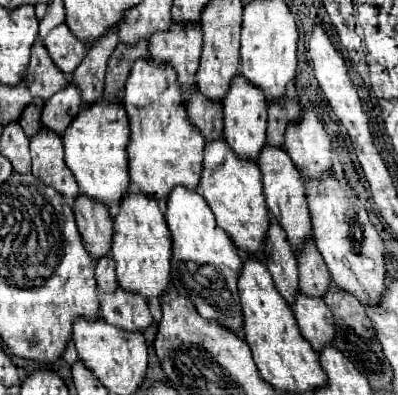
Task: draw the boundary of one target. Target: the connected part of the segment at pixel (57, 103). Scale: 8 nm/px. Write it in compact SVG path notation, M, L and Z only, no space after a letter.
M70 83L66 89L62 89L62 93L56 93L50 101L46 101L46 107L42 111L42 125L62 137L80 109L82 99L78 87Z

